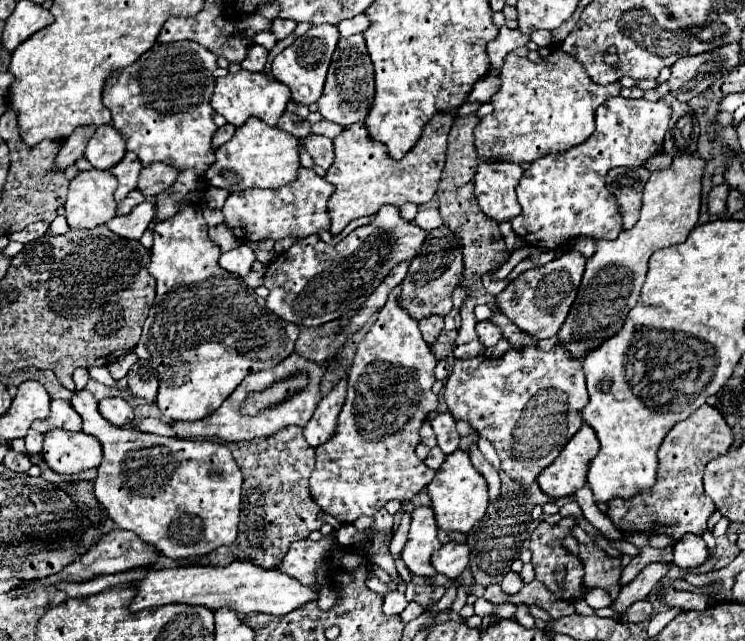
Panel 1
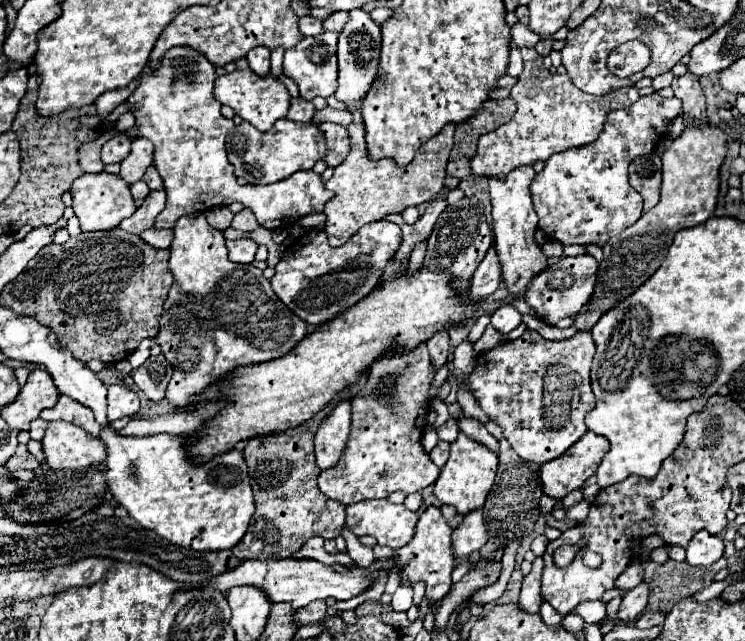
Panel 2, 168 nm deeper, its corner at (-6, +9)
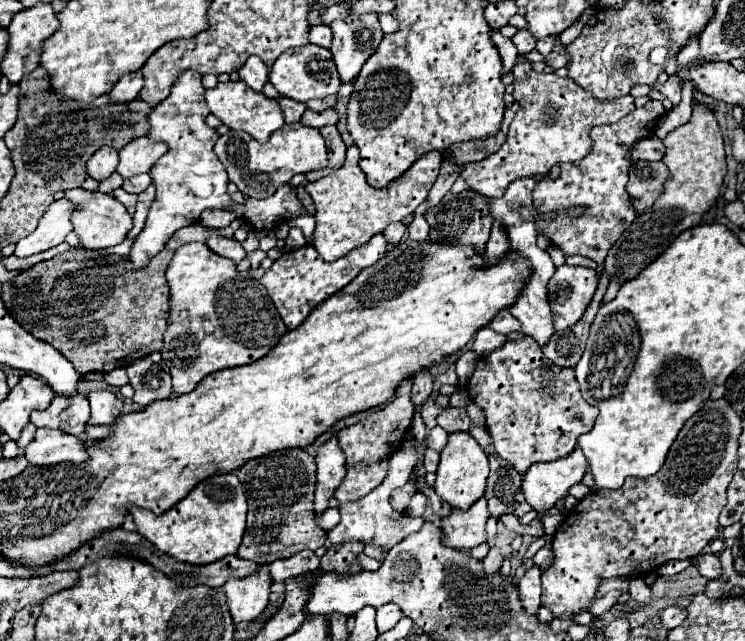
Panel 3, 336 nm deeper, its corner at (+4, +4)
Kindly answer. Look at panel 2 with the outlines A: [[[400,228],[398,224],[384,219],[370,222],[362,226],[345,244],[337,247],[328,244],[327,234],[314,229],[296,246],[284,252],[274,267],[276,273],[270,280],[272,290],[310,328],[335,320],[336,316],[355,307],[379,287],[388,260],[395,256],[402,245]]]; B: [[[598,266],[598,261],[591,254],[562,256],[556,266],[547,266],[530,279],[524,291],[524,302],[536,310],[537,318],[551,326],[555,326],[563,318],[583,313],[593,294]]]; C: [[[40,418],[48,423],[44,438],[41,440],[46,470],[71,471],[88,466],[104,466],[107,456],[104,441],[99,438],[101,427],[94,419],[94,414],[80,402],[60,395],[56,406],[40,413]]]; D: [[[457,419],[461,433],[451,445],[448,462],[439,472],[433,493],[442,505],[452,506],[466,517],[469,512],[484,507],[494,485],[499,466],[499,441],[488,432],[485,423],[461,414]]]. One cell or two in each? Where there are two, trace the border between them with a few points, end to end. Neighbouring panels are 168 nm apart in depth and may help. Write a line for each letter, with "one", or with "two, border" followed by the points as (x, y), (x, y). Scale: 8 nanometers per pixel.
A: one
B: one
C: two, border (48, 423), (53, 420), (71, 422), (79, 425), (93, 436), (98, 437)
D: two, border (461, 433), (481, 443), (498, 455)

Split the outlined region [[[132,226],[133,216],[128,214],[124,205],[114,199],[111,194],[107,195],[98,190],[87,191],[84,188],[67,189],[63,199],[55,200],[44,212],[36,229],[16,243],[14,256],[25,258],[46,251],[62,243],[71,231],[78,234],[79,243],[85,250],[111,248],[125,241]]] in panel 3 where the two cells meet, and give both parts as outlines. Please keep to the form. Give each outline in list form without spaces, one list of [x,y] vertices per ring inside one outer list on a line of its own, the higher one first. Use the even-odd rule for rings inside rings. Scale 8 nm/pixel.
[[[75,188],[65,190],[65,196],[75,205],[79,205],[77,212],[73,213],[71,221],[73,231],[78,234],[79,243],[85,250],[103,250],[125,241],[133,226],[133,216],[128,214],[124,205],[114,199],[111,194],[107,195],[98,190],[87,191],[84,188]]]
[[[66,196],[55,200],[42,215],[36,229],[16,243],[14,256],[31,257],[35,253],[41,253],[62,243],[66,235],[73,231],[71,217],[78,208],[79,205],[75,205]]]

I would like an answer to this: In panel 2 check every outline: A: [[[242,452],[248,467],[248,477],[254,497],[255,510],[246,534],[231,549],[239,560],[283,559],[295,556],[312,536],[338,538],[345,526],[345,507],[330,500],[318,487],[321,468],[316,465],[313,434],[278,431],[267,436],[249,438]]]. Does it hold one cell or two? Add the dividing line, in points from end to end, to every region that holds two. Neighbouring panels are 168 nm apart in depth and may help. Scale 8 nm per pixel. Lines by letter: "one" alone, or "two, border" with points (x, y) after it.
A: one

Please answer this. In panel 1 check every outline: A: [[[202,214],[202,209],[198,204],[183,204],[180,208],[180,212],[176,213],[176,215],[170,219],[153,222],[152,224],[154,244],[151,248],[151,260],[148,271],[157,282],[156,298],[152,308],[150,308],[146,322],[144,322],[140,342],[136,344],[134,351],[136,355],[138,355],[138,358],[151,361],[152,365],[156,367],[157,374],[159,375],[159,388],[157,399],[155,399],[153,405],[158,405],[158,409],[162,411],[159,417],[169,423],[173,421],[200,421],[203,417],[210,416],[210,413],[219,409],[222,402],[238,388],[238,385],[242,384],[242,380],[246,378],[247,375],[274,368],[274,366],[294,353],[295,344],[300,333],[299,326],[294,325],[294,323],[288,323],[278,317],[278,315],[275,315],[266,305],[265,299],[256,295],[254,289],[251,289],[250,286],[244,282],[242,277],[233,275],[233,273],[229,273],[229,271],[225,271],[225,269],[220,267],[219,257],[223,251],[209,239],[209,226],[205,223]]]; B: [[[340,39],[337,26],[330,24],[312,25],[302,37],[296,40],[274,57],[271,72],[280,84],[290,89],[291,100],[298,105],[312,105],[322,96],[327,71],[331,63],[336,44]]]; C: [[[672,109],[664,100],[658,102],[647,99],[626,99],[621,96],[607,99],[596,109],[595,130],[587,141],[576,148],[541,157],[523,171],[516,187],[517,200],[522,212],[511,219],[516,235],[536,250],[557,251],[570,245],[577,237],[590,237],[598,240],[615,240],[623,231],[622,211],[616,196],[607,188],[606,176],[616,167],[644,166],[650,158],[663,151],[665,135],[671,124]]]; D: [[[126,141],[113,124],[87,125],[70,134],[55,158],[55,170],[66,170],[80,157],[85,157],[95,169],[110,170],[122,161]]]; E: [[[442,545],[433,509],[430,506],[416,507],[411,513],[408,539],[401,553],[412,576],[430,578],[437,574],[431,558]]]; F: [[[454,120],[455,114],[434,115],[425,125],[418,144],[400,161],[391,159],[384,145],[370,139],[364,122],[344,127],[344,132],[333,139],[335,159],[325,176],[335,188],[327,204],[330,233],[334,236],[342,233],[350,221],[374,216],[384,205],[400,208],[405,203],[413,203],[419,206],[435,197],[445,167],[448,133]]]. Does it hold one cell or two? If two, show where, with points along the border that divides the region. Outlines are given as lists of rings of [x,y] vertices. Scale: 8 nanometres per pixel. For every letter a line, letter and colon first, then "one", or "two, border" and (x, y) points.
A: one
B: one
C: one
D: two, border (97, 126), (86, 143), (83, 156)
E: one
F: one

